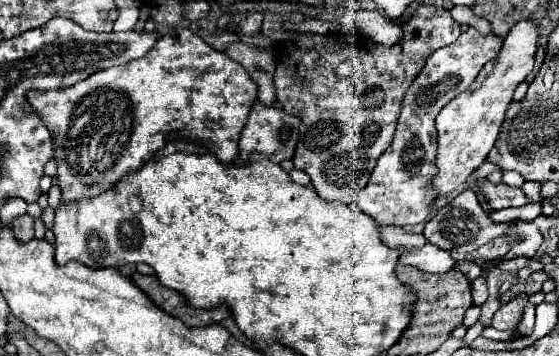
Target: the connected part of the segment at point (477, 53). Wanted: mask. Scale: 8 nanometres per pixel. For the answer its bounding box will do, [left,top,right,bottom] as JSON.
[358,28,502,226]

